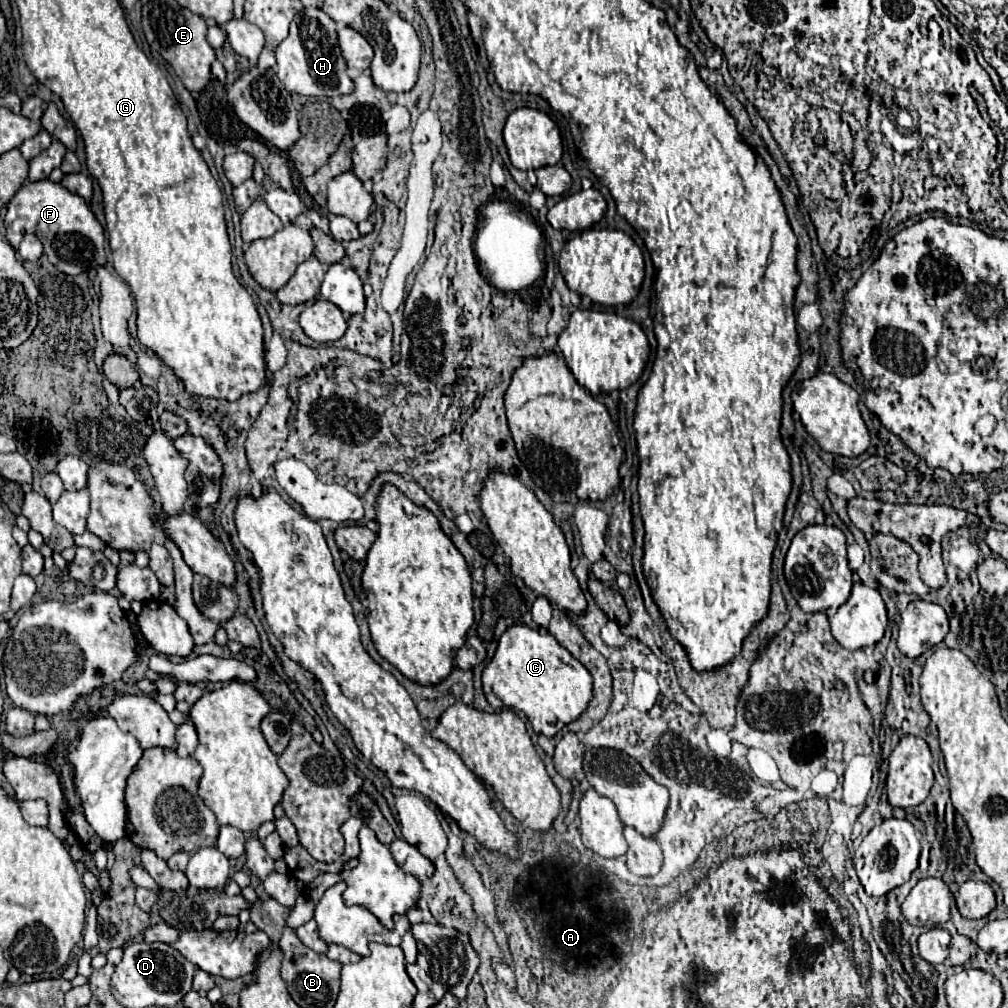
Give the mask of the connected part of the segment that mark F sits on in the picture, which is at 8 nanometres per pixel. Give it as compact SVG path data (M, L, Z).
M51 180L25 182L7 204L5 214L7 240L13 248L19 246L25 234L35 234L43 246L49 262L65 274L81 274L89 268L105 264L105 232L97 222L85 200L77 194L67 192L61 184Z

